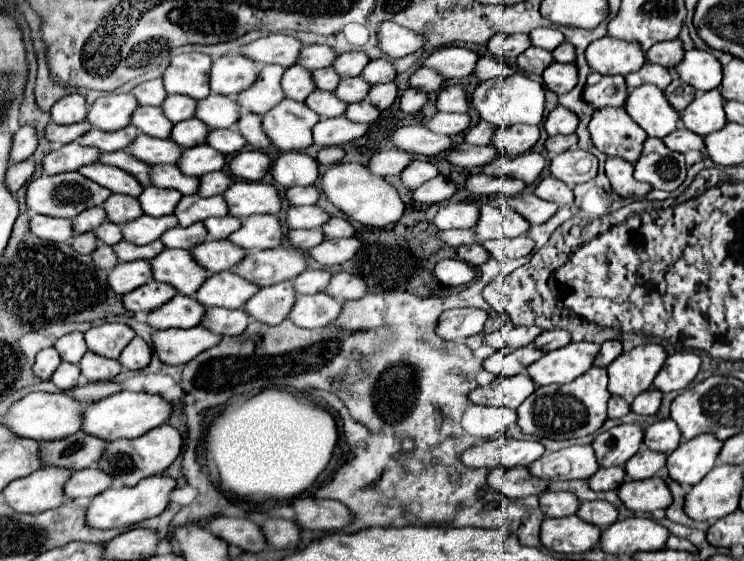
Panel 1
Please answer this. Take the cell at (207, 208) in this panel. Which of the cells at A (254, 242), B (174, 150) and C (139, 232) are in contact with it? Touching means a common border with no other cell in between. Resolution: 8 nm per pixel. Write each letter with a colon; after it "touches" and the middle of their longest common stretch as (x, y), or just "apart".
A: apart
B: apart
C: touches (176, 218)

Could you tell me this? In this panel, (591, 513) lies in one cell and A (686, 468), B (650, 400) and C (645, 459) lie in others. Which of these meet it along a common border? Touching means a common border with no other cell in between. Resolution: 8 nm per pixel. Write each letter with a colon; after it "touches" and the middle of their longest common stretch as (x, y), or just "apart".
A: apart
B: apart
C: apart

